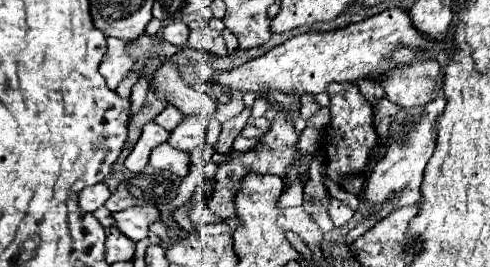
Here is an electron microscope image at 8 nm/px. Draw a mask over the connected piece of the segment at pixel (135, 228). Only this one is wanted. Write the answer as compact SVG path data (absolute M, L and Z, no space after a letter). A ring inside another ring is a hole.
M131 207L127 211L119 211L113 215L117 221L117 227L131 239L141 241L149 233L149 225L155 221L161 221L161 211L147 207Z

